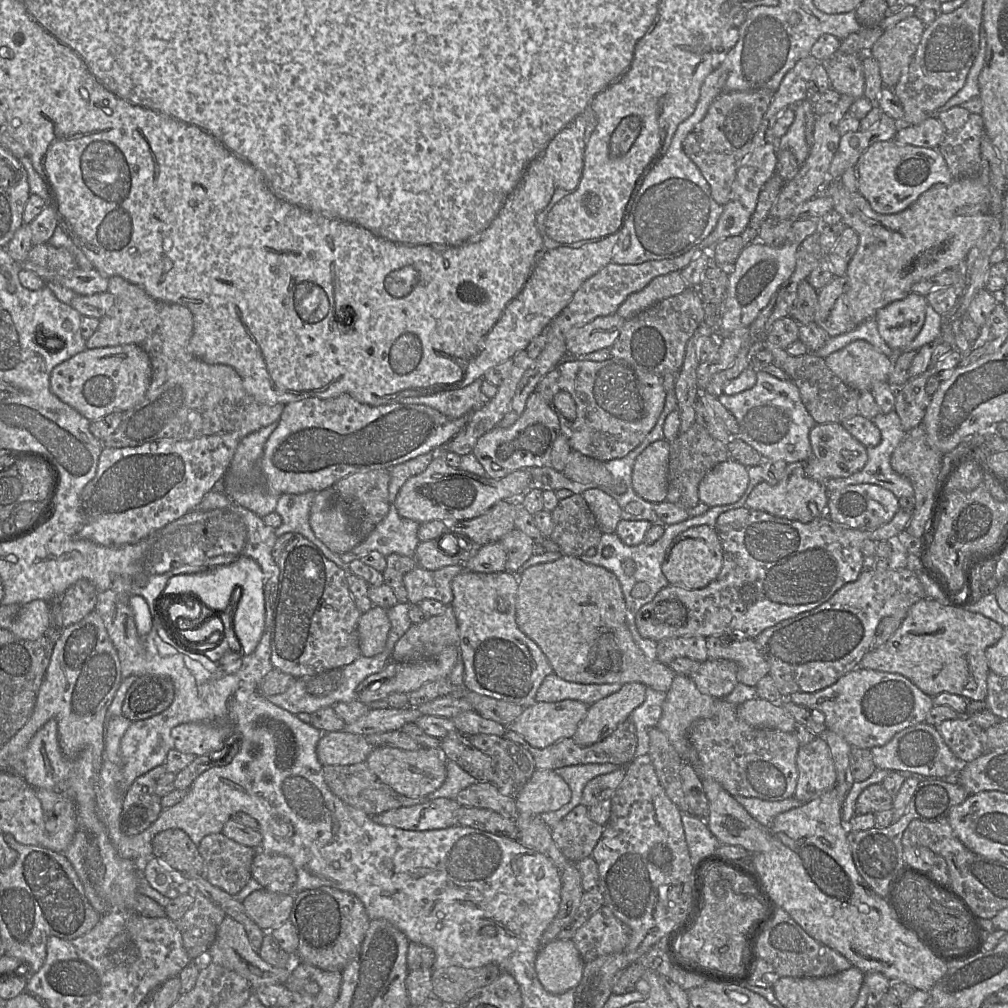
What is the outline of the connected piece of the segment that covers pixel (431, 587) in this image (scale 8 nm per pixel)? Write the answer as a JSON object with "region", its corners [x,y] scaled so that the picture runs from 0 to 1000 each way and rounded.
{"region":[[[459,561],[442,562],[434,565],[412,563],[400,574],[405,598],[409,601],[422,594],[431,594],[441,601],[447,600],[450,593],[448,576],[460,565]]]}

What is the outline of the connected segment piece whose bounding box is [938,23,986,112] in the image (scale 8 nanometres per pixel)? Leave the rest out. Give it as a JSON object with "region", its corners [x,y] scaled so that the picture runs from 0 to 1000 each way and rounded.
{"region":[[[973,23],[971,32],[970,53],[964,63],[964,66],[960,71],[958,80],[955,86],[945,96],[943,96],[935,106],[931,108],[931,111],[938,110],[946,105],[952,105],[956,101],[971,96],[970,76],[975,67],[977,54],[978,54],[978,35],[975,24]]]}

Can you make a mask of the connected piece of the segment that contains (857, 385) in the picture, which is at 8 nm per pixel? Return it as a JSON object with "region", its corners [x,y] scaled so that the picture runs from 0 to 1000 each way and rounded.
{"region":[[[850,337],[818,355],[820,364],[835,379],[851,388],[863,388],[871,379],[880,379],[887,356],[871,348],[857,337]]]}

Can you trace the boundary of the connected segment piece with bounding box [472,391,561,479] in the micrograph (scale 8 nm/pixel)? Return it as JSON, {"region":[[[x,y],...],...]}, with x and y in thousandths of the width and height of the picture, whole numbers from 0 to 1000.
{"region":[[[530,388],[523,396],[518,412],[509,422],[504,425],[492,423],[481,430],[473,437],[468,448],[484,473],[495,475],[514,465],[547,462],[549,439],[556,430],[553,412]]]}

